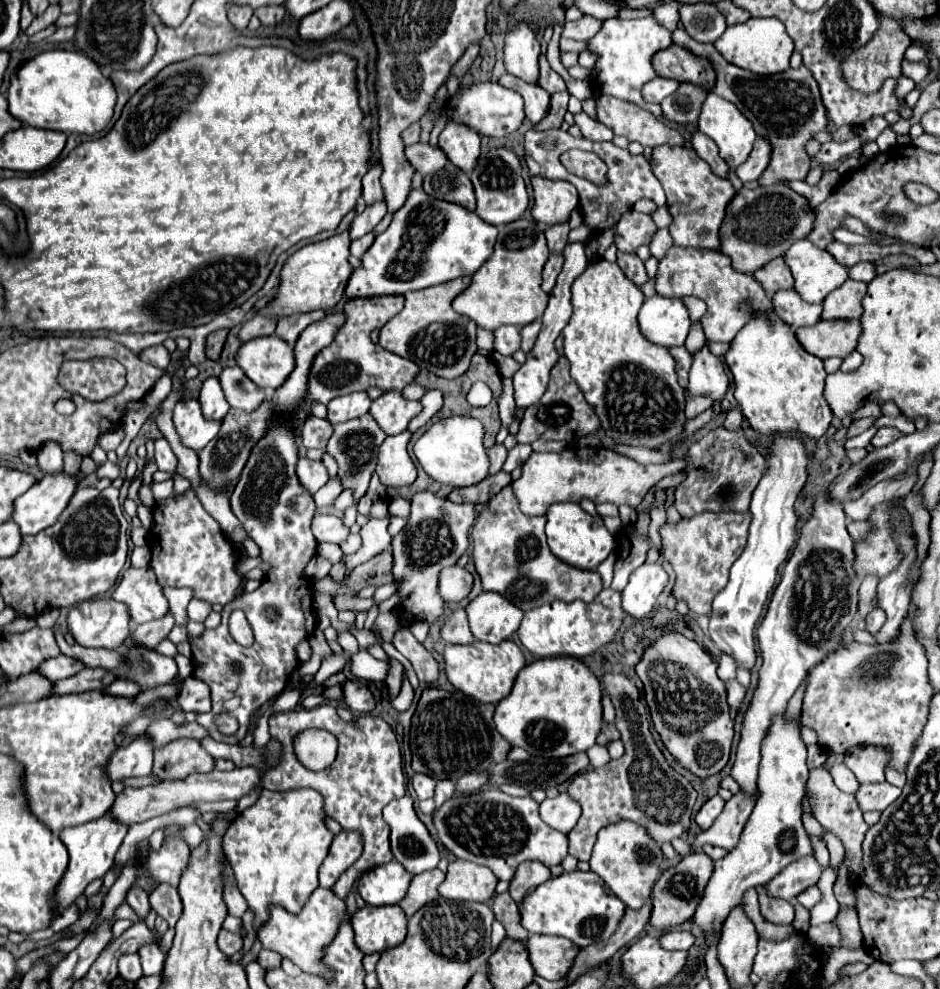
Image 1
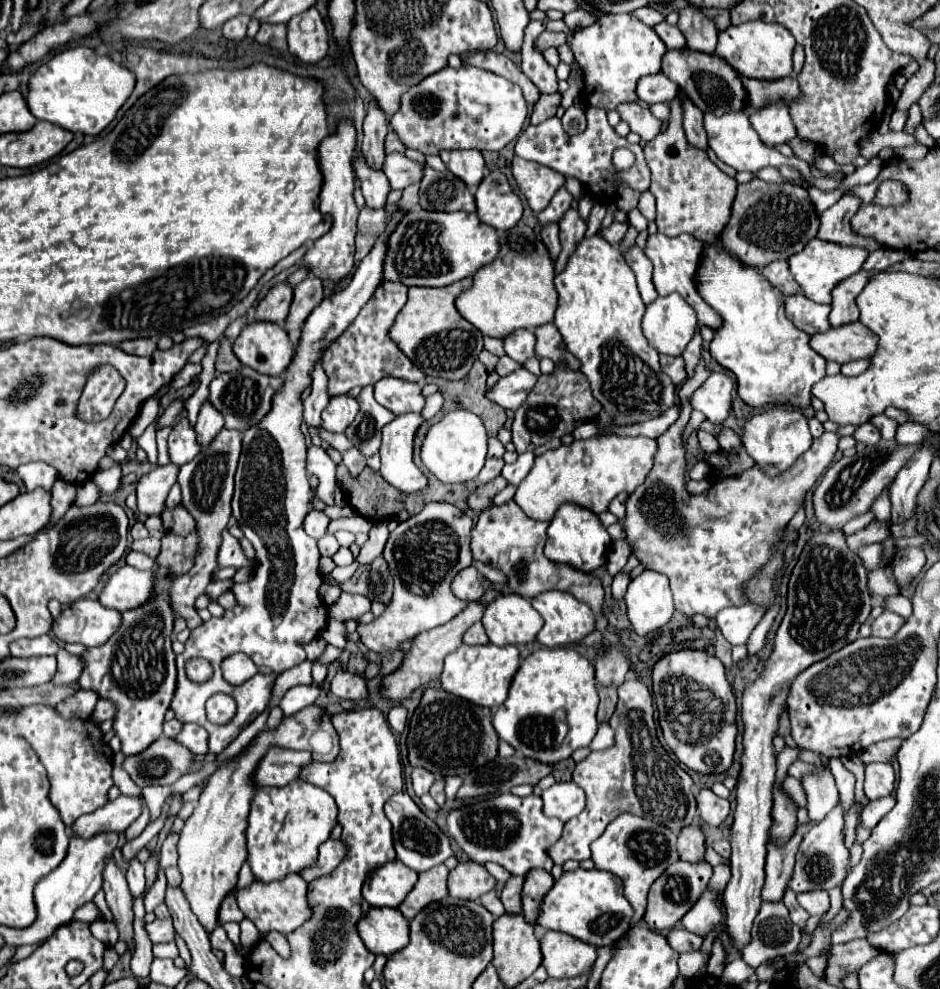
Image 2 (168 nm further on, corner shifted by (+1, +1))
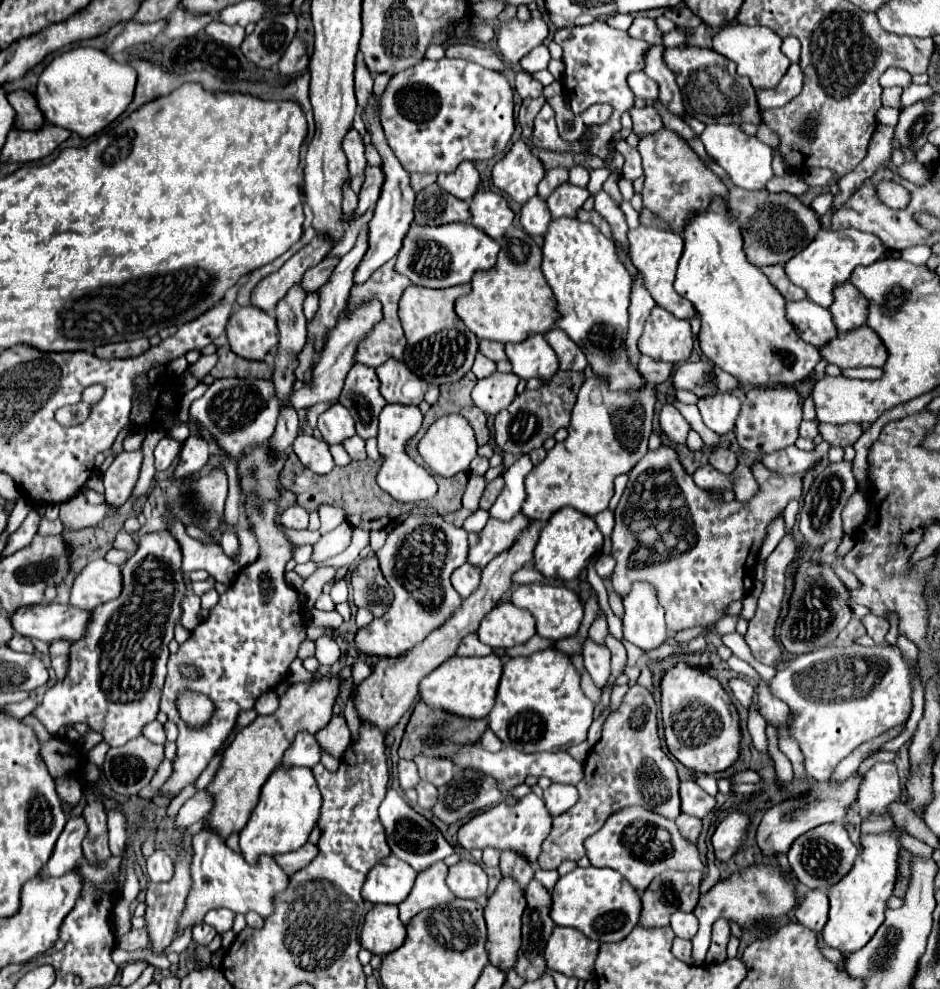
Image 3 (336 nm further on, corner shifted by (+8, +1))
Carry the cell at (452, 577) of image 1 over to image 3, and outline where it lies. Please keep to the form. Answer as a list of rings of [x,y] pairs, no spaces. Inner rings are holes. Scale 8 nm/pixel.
[[[468,562],[460,566],[456,572],[452,572],[452,586],[462,598],[468,598],[478,588],[478,584],[480,584],[480,568]]]

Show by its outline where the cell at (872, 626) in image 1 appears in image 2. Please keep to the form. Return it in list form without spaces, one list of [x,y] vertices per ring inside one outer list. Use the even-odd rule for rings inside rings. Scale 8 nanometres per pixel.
[[[883,612],[879,618],[873,620],[871,624],[871,634],[879,636],[879,638],[891,638],[899,632],[899,628],[903,626],[903,618],[899,614],[893,612]]]

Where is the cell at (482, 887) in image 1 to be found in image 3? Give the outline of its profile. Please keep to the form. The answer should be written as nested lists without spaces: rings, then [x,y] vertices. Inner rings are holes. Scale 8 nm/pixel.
[[[460,860],[456,866],[450,868],[446,884],[456,898],[476,900],[486,892],[488,876],[480,864],[472,860]]]

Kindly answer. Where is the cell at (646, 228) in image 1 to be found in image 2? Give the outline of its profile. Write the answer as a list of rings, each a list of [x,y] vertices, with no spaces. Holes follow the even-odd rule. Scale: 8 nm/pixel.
[[[613,222],[609,228],[603,230],[603,238],[605,238],[607,242],[611,242],[613,246],[617,246],[617,244],[623,240],[625,232],[627,232],[627,224],[625,224],[625,222]]]

